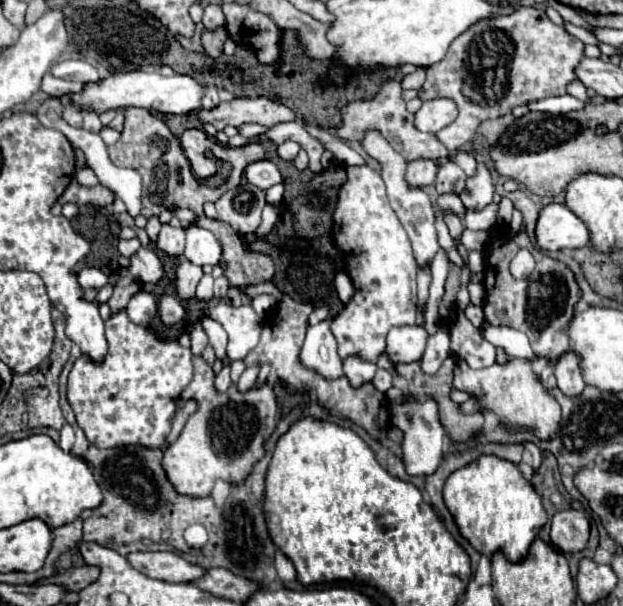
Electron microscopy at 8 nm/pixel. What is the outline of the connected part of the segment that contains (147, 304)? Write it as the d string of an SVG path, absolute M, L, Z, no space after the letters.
M138 292L130 298L130 304L126 308L126 314L128 318L134 322L134 324L142 324L142 326L148 326L150 320L156 316L158 308L156 308L156 300L150 292Z

